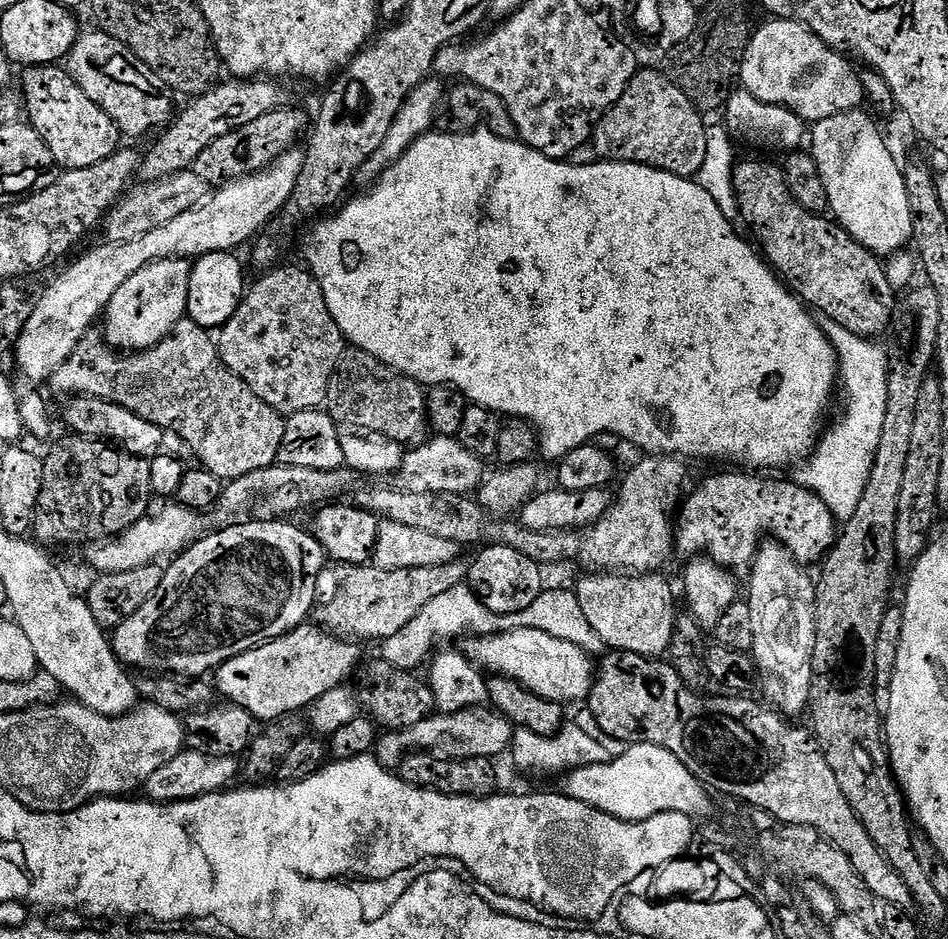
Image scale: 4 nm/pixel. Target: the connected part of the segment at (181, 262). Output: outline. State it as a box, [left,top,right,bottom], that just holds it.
[106,258,192,350]

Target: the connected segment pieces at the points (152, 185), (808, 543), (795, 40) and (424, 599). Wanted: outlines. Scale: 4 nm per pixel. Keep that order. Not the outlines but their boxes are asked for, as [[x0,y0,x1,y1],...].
[[102,170,206,243],[682,476,838,566],[738,18,864,122],[323,558,469,642]]

